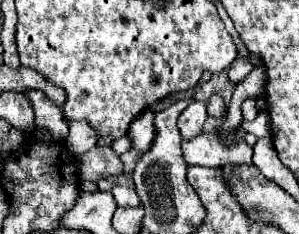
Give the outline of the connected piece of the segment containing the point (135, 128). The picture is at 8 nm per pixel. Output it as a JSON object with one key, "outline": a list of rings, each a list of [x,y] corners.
{"outline":[[[136,116],[128,128],[128,138],[132,142],[132,150],[144,154],[152,148],[152,140],[156,138],[156,126],[152,116]]]}

